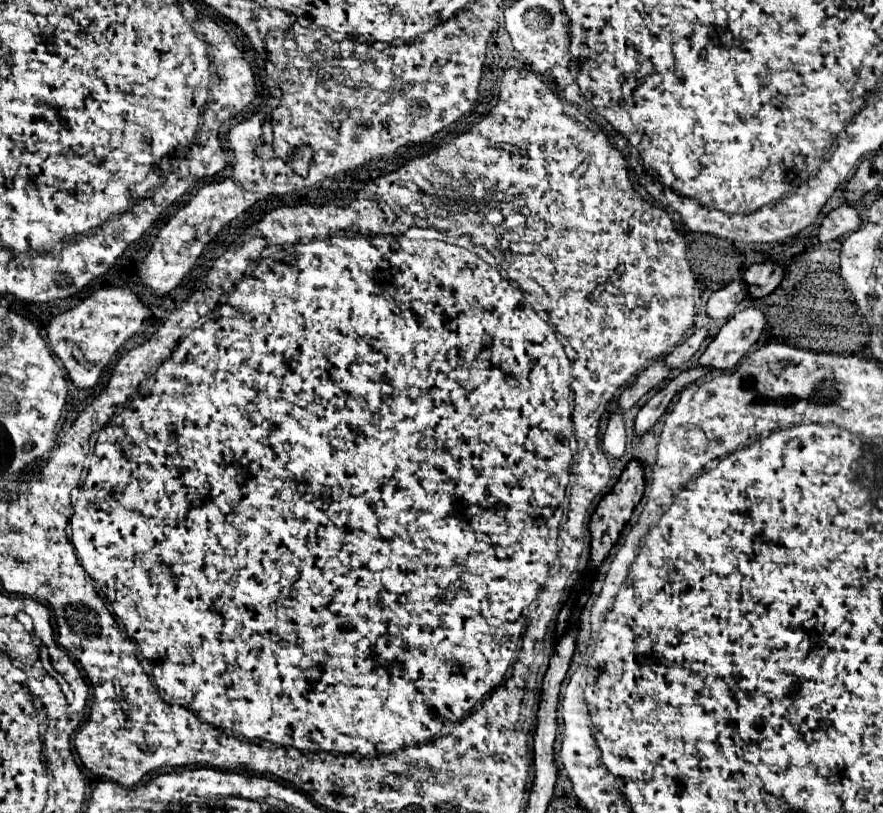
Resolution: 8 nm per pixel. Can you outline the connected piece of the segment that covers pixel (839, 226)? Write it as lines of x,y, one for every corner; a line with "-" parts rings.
845,203
837,209
833,209
821,223
819,227
819,241
825,243
825,241
833,241
833,239
839,239
843,235
849,235
853,231
857,231
861,225
861,219
857,215
857,211

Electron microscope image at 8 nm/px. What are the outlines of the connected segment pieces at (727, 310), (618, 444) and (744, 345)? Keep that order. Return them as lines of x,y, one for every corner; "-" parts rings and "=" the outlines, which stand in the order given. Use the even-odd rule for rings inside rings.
733,281
733,283
721,287
719,291
715,291
709,297
709,301
707,301
707,315
713,321
729,319
735,313
737,303
741,303
745,297
747,297
745,283
743,281
=
613,413
603,437
603,449
611,457
621,457
625,453
625,427
619,413
=
749,307
737,313
719,329
717,337
701,355
699,365
719,371
733,369
755,345
765,327
765,321
765,315
757,307

